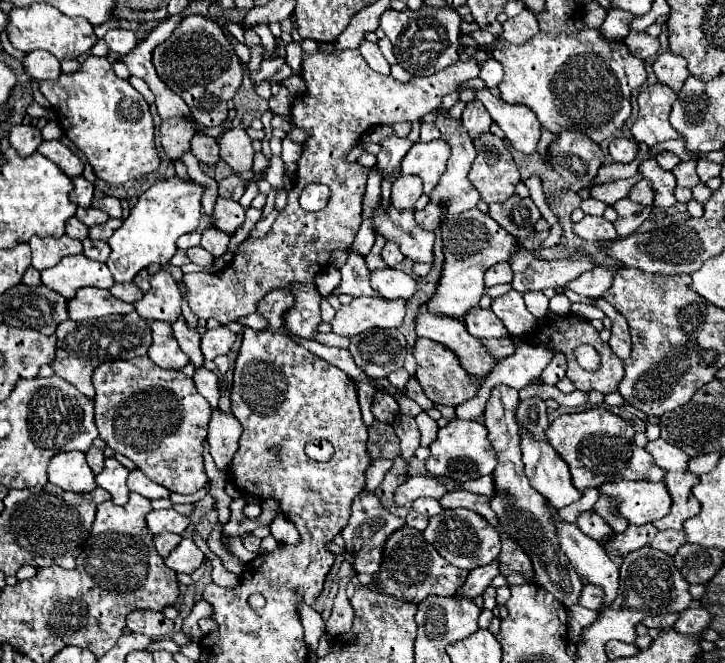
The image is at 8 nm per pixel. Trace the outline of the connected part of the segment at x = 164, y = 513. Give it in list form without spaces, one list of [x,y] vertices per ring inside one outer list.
[[[159,509],[159,511],[151,511],[147,515],[147,527],[153,535],[159,533],[183,533],[189,525],[189,517],[177,513],[175,509]]]

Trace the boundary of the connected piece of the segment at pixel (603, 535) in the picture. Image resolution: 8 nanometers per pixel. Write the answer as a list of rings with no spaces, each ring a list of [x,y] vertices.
[[[593,511],[581,513],[581,517],[577,517],[577,527],[579,527],[585,535],[589,535],[591,539],[595,539],[595,541],[599,541],[599,543],[607,541],[607,535],[611,535],[609,525],[607,525],[597,513],[593,513]]]

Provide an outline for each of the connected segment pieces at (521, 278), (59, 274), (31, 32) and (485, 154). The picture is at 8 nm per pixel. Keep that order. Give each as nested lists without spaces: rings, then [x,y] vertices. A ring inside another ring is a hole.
[[[519,245],[511,259],[511,269],[515,273],[511,287],[519,293],[527,293],[543,291],[547,287],[565,287],[587,269],[593,269],[593,263],[583,255],[567,257],[561,261],[541,261],[535,259],[523,245]]]
[[[67,255],[55,267],[41,271],[41,283],[69,301],[81,287],[111,289],[115,281],[105,263],[91,261],[85,255]]]
[[[27,5],[27,7],[13,7],[9,13],[9,41],[19,51],[35,51],[45,49],[53,53],[59,61],[63,59],[77,59],[81,53],[91,51],[91,47],[99,41],[93,33],[93,25],[83,17],[65,17],[61,11],[53,9],[51,5]]]
[[[481,133],[481,137],[477,137],[473,143],[477,157],[467,179],[479,191],[481,201],[505,201],[515,193],[515,185],[519,183],[519,171],[515,169],[515,161],[509,149],[505,147],[503,139],[495,137],[493,133]]]

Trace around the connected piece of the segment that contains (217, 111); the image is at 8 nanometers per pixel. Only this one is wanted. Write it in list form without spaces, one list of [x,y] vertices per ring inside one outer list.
[[[185,17],[171,37],[155,47],[153,65],[161,81],[189,105],[197,123],[217,127],[225,121],[227,101],[241,87],[243,65],[217,23],[205,17]]]

